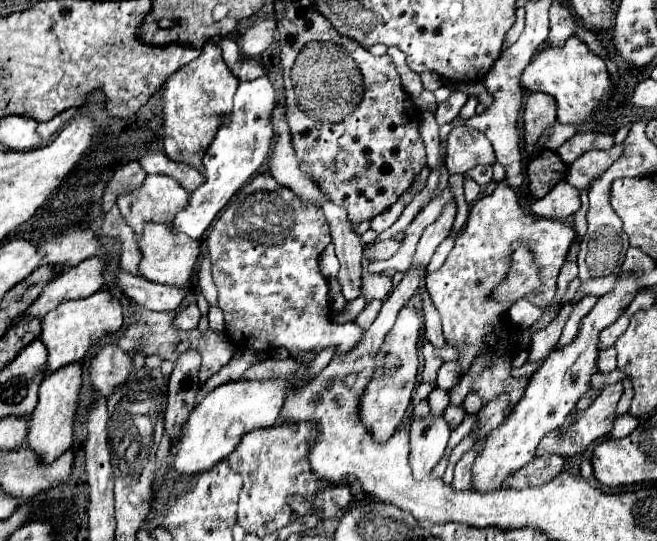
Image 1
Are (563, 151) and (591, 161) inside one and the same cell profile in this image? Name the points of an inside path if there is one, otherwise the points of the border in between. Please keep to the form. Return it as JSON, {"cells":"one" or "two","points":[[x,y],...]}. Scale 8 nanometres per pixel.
{"cells":"two","points":[[569,165],[586,152],[609,150],[614,145]]}

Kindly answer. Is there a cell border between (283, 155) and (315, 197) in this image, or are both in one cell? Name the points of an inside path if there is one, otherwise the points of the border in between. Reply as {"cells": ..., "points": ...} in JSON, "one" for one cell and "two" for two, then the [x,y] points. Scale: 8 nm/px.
{"cells":"one","points":[[292,180]]}

